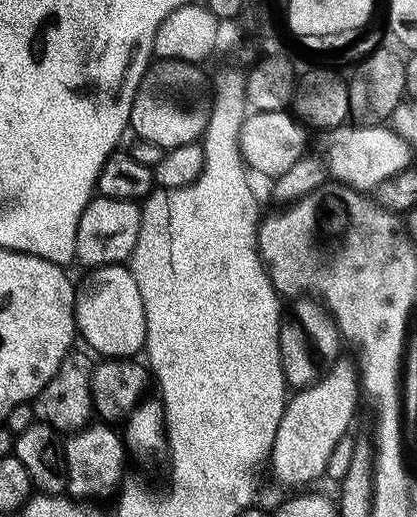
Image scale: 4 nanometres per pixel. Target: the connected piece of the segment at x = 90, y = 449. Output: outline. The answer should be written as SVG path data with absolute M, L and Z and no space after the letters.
M91 423L62 441L62 463L66 467L65 492L71 498L102 497L105 493L113 494L119 488L128 450L123 434L114 429L115 426L110 423Z

